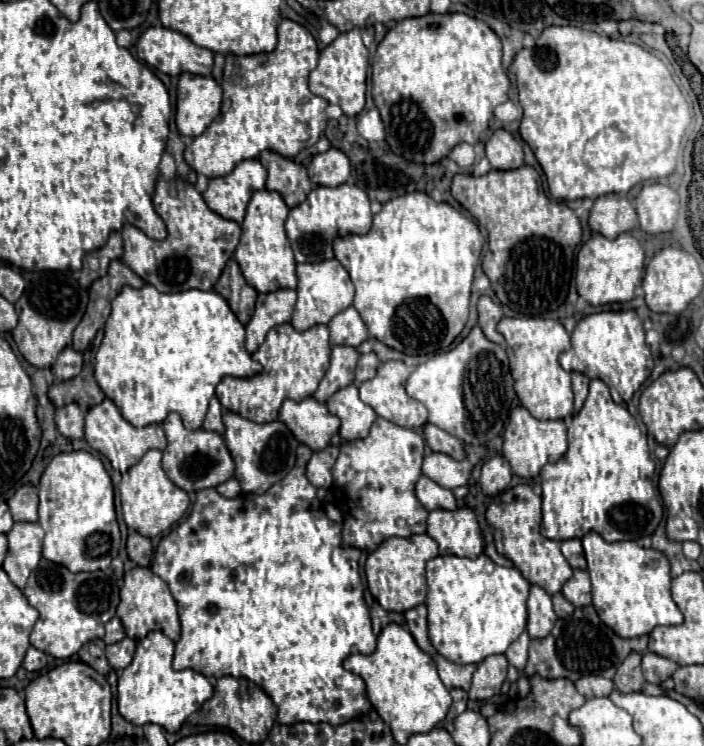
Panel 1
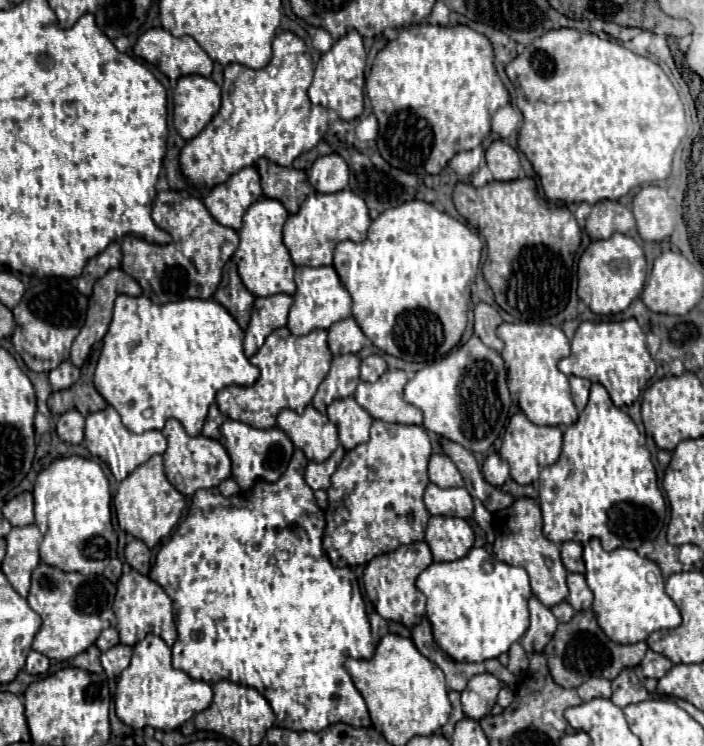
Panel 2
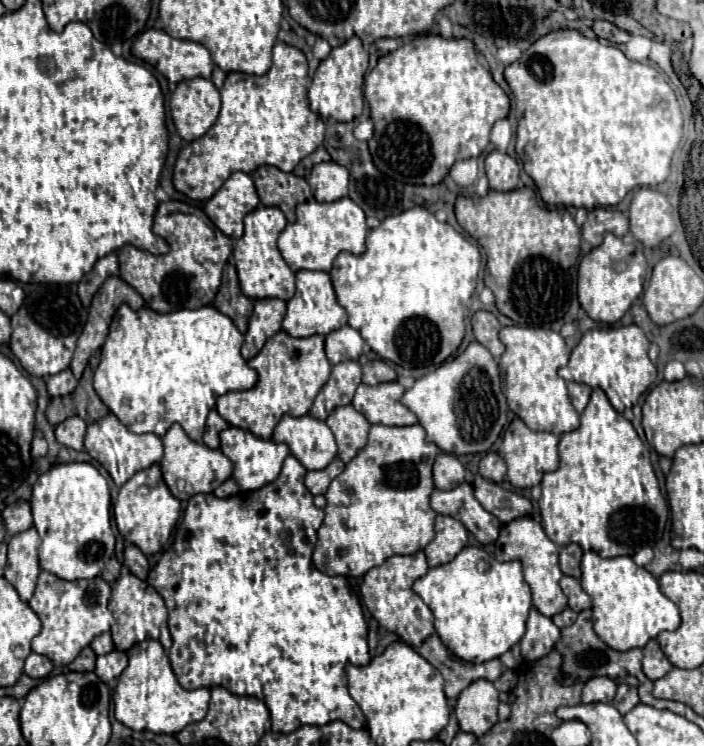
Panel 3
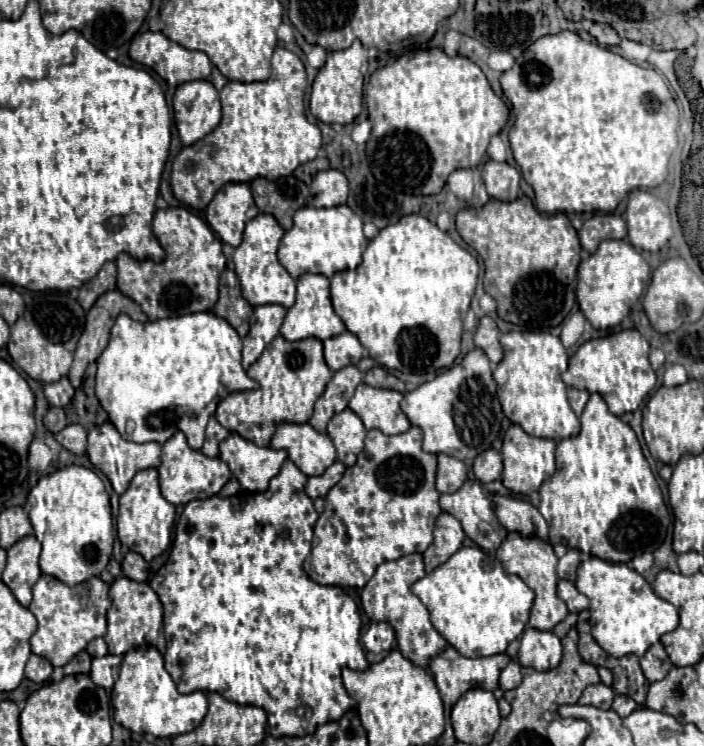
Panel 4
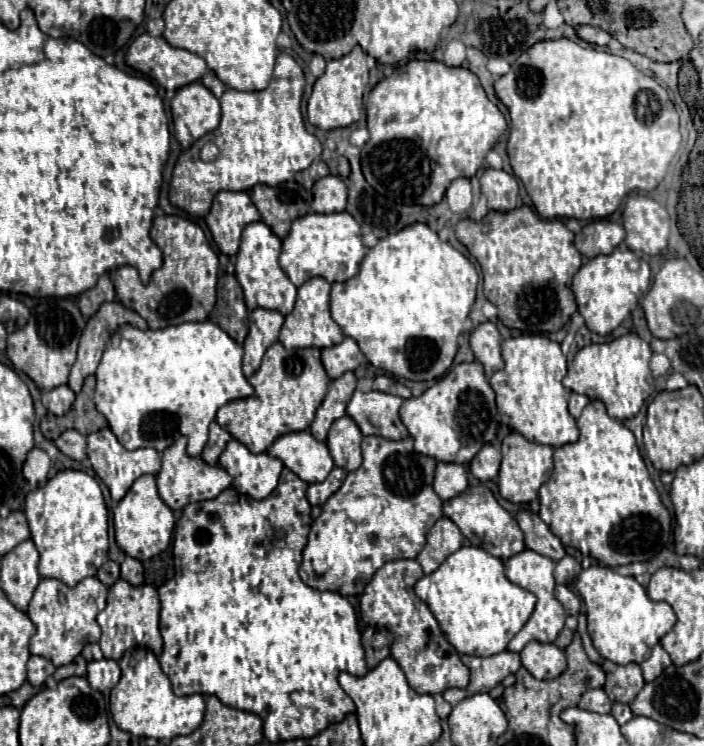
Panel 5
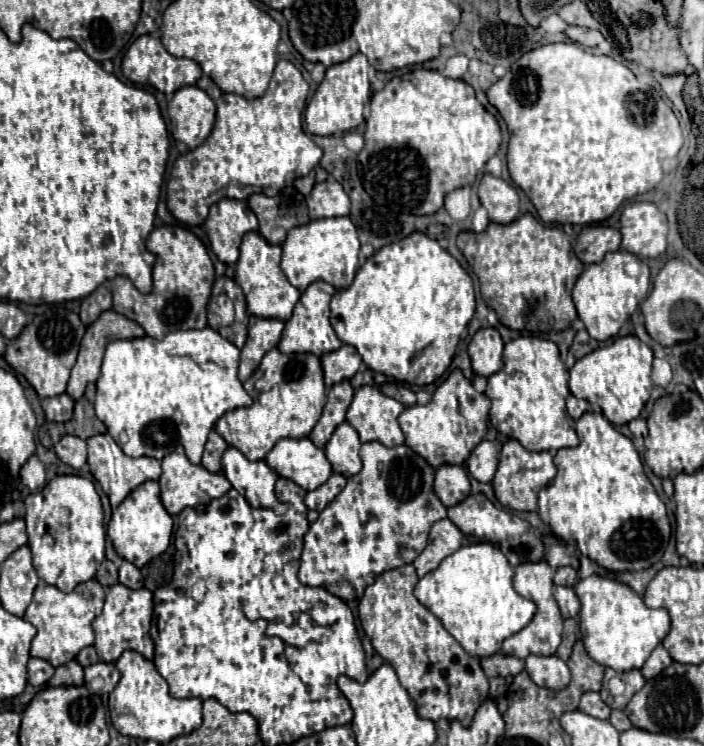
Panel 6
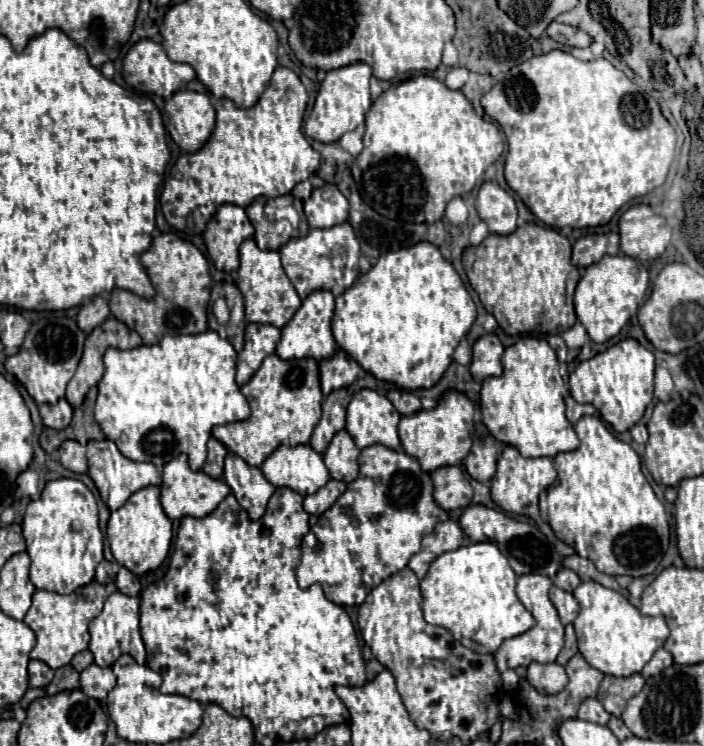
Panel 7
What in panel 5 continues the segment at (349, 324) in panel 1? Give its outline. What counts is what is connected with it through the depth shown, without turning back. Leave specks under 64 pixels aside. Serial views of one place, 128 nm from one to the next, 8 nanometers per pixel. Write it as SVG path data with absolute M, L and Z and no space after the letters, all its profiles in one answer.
M344 338L340 344L324 348L322 350L322 364L332 380L336 376L342 376L348 370L356 370L360 364L364 364L364 354L360 352L354 338Z

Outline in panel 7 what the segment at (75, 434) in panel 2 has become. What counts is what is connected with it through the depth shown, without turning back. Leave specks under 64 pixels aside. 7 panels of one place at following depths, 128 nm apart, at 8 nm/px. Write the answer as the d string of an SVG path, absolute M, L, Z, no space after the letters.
M76 440L62 442L62 446L58 448L58 458L60 458L64 468L68 468L68 470L72 470L76 474L84 474L88 470L88 464L86 464L86 446L82 446Z

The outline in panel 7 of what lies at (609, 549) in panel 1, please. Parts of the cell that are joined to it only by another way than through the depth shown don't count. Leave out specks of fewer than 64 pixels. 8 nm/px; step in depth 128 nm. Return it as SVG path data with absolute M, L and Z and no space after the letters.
M592 580L582 582L574 590L574 596L580 604L580 614L574 620L578 650L596 670L610 676L632 676L644 668L658 648L664 646L668 638L664 616L644 616L626 596Z

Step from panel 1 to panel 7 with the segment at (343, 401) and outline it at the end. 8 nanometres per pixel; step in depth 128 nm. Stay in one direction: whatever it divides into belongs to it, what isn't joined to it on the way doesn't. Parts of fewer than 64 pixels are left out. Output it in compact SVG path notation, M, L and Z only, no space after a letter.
M346 430L336 432L328 450L324 452L324 462L334 480L344 480L346 484L358 476L358 454L352 436Z

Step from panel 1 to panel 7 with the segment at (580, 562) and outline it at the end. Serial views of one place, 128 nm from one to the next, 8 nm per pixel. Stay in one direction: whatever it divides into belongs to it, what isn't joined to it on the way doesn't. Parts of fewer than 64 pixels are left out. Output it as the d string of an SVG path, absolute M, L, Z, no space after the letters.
M562 568L562 570L556 574L556 578L554 578L554 586L562 588L562 590L566 590L566 592L572 592L578 584L580 584L578 574L572 572L572 570L566 570L566 568Z

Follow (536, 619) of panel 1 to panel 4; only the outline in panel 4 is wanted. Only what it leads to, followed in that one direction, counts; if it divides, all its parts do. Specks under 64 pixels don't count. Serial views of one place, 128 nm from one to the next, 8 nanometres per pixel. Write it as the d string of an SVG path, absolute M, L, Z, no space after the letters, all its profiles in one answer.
M536 628L524 630L518 652L520 666L548 670L560 664L560 656L562 656L562 646L560 646L560 638L554 632L544 632Z

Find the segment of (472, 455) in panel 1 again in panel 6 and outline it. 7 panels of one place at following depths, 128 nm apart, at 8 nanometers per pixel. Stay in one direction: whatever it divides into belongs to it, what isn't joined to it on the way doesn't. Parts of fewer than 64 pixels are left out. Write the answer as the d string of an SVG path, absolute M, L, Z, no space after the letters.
M440 466L436 468L436 482L434 482L434 492L440 496L442 504L446 508L458 504L470 494L470 480L468 474L464 472L462 466Z

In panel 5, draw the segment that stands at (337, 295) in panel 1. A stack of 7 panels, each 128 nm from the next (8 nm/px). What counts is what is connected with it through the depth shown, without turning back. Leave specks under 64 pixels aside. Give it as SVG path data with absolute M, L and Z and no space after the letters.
M310 278L306 280L300 288L298 288L298 298L296 298L296 306L290 312L290 316L286 316L286 322L280 330L280 342L286 348L326 348L332 344L340 344L340 340L344 340L344 334L340 330L340 326L332 320L330 316L330 284L324 278Z

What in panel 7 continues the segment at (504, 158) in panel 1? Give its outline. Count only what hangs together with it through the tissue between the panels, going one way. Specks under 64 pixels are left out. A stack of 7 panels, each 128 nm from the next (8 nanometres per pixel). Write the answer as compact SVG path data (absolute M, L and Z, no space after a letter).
M488 180L480 186L476 196L476 210L480 218L488 224L490 232L512 234L516 230L516 218L518 218L516 202L496 182Z

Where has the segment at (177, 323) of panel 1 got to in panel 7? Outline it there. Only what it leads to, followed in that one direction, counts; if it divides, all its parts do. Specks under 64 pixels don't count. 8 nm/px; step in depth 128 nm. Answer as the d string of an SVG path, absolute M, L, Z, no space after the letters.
M212 330L202 334L164 336L154 346L142 344L132 350L108 348L104 352L104 366L106 372L98 384L94 417L106 438L112 440L130 460L152 462L156 468L162 468L178 454L186 454L192 468L202 468L206 460L206 442L212 434L212 428L218 424L240 422L250 416L250 404L234 380L236 350L228 340L220 338Z

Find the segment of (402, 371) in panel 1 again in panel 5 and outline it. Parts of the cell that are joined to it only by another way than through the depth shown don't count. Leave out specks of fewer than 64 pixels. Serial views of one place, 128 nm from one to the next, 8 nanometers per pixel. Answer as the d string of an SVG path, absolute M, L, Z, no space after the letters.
M354 390L346 406L346 414L354 418L364 436L374 434L388 440L402 440L408 436L408 430L398 416L400 404L400 396L384 394L378 390Z

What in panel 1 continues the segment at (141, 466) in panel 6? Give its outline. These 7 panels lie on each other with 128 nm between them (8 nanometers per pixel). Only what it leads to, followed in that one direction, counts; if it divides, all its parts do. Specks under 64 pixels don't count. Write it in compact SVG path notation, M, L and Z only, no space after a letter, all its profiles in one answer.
M104 398L100 404L92 406L86 414L86 430L84 430L84 440L90 444L90 448L94 448L96 452L104 454L114 468L118 468L122 474L134 466L148 450L158 448L164 450L166 448L166 434L162 430L160 424L148 424L144 428L136 428L130 422L126 422L120 414L120 410L116 408L116 404L110 398Z

